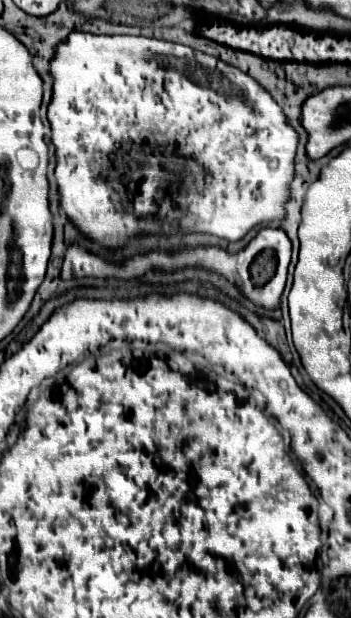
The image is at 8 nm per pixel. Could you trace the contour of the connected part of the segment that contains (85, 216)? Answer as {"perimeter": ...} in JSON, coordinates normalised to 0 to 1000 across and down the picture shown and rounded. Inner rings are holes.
{"perimeter":[[[231,50],[202,53],[191,70],[162,76],[145,99],[145,118],[157,138],[134,186],[145,199],[145,228],[162,238],[157,254],[168,254],[157,290],[174,312],[174,335],[185,348],[242,380],[282,390],[293,403],[345,401],[390,379],[453,377],[487,367],[530,375],[607,377],[630,387],[681,390],[715,367],[812,351],[806,328],[818,325],[818,299],[835,290],[829,264],[846,241],[846,215],[818,202],[806,180],[778,157],[709,121],[510,70],[373,57],[259,57]],[[493,235],[510,235],[516,261],[538,267],[533,273],[550,267],[567,270],[567,280],[538,277],[556,299],[533,303],[521,296],[527,286],[516,283],[516,299],[501,307],[504,328],[481,319],[453,332],[453,341],[470,351],[450,346],[402,351],[425,328],[442,332],[442,322],[453,322],[464,311],[499,306],[481,303],[487,290],[459,270],[464,264],[493,267]],[[362,257],[390,267],[379,267],[373,277],[333,280]],[[282,277],[316,277],[305,299],[282,303]]]}

